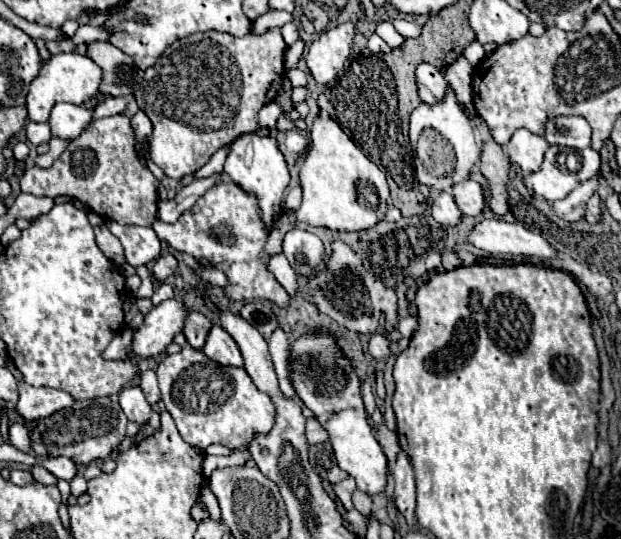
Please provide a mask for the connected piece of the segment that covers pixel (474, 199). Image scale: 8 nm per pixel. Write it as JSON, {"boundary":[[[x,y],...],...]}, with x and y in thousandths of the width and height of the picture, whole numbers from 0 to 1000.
{"boundary":[[[747,334],[734,341],[728,364],[747,401],[770,401],[779,386],[779,353],[763,334]]]}

